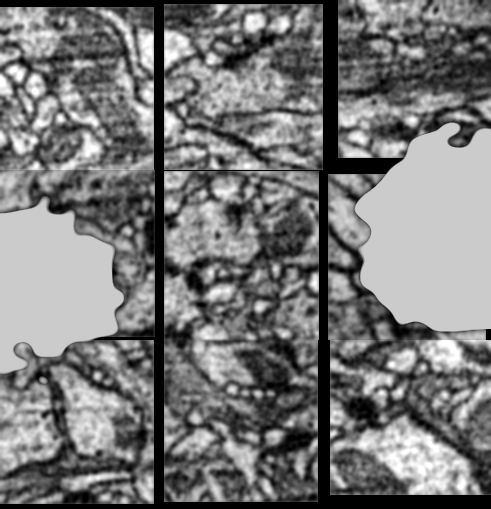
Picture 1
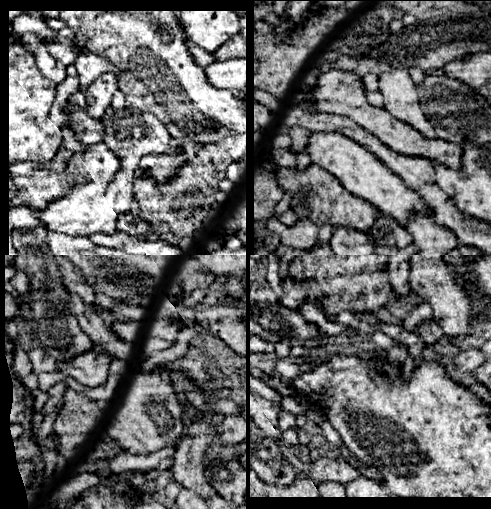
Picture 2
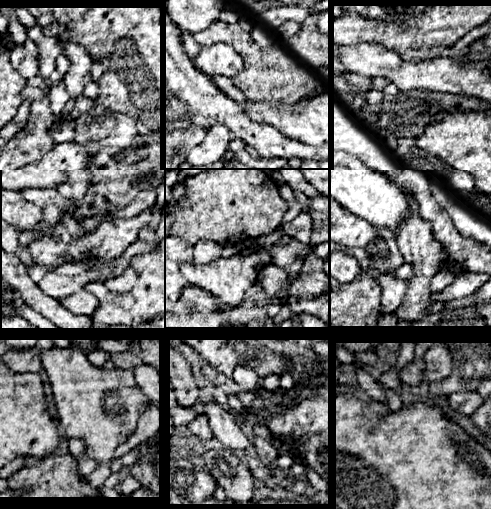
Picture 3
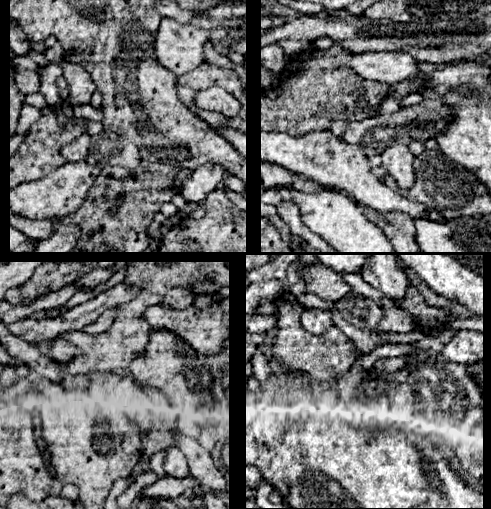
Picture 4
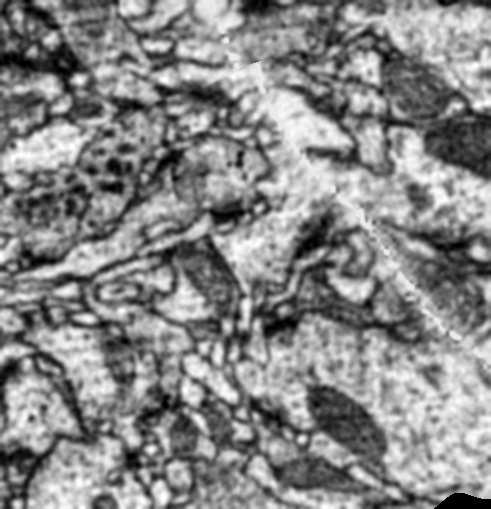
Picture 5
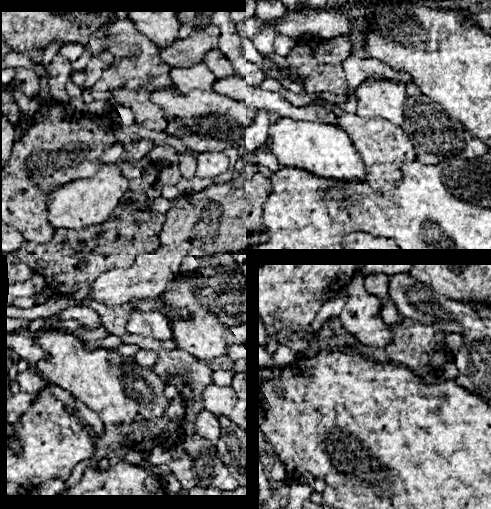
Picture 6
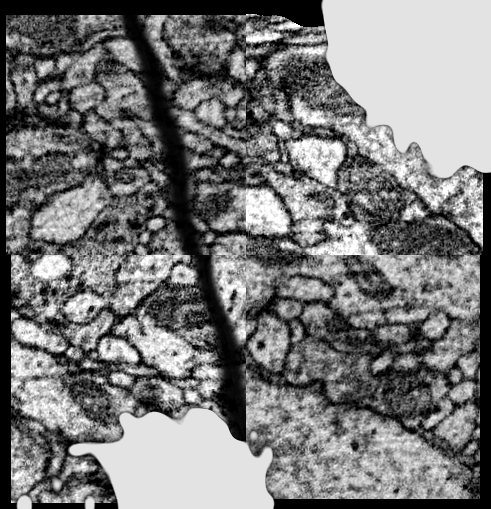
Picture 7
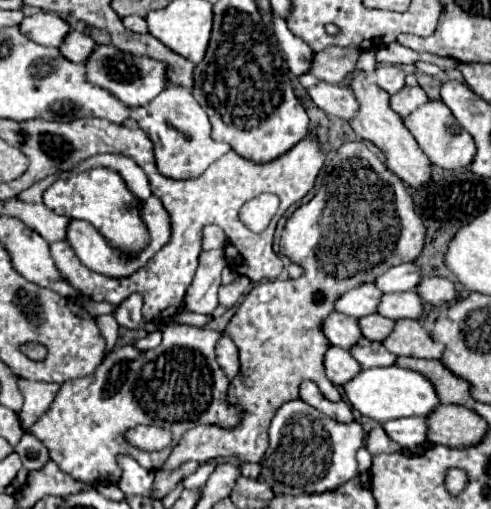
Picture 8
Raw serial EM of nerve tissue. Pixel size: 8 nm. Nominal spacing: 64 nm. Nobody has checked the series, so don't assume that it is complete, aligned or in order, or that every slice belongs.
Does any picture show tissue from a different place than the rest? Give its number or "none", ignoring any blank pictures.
8

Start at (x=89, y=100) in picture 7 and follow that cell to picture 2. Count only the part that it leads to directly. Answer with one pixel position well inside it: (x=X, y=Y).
(x=100, y=94)

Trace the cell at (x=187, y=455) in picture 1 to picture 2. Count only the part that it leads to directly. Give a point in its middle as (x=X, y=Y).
(x=235, y=430)

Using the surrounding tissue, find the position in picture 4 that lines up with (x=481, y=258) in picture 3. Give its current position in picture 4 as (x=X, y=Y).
(x=454, y=315)

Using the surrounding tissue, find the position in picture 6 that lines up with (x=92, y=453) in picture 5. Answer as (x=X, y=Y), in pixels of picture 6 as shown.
(x=113, y=487)

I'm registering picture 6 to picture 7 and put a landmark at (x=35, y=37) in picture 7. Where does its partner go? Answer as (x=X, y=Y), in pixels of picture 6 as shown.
(x=67, y=19)

